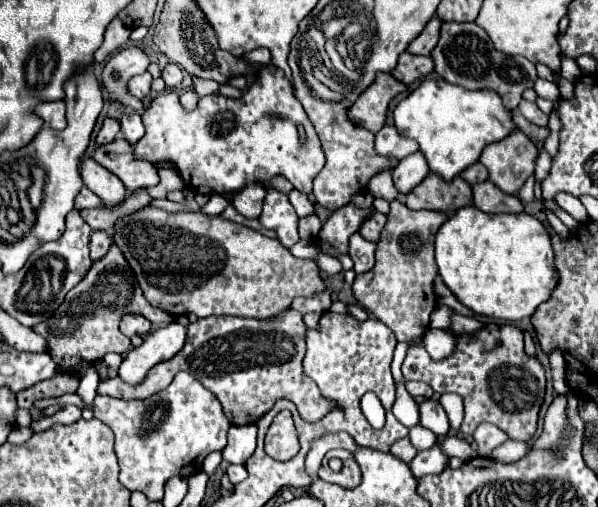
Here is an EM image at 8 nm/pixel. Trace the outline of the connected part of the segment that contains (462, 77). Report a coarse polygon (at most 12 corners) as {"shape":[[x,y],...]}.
{"shape":[[443,23],[435,71],[493,89],[513,111],[537,81],[531,61],[499,53],[477,23]]}

